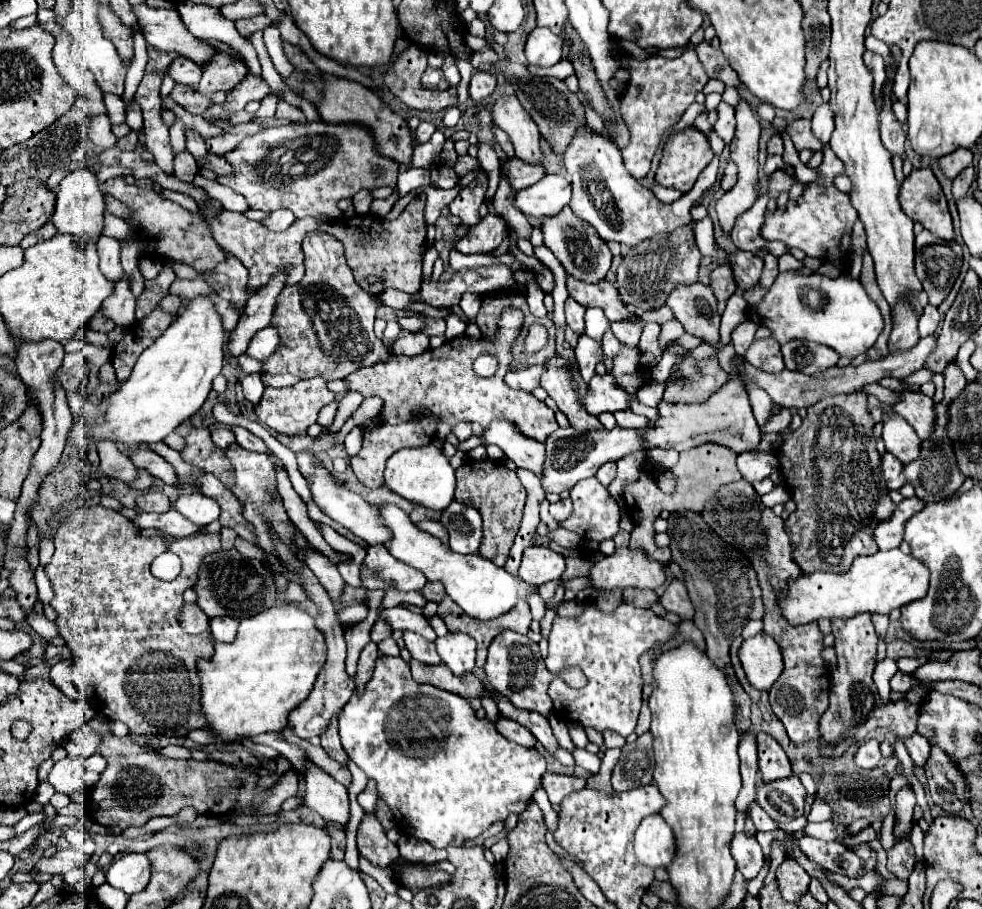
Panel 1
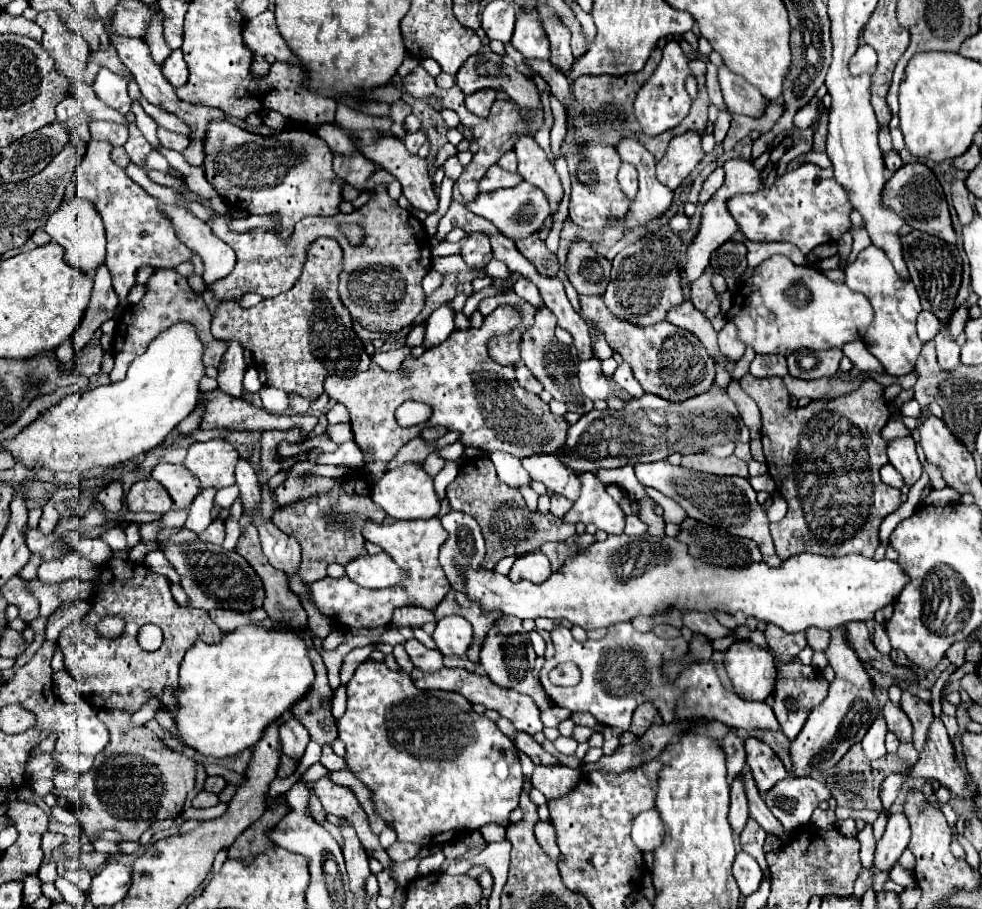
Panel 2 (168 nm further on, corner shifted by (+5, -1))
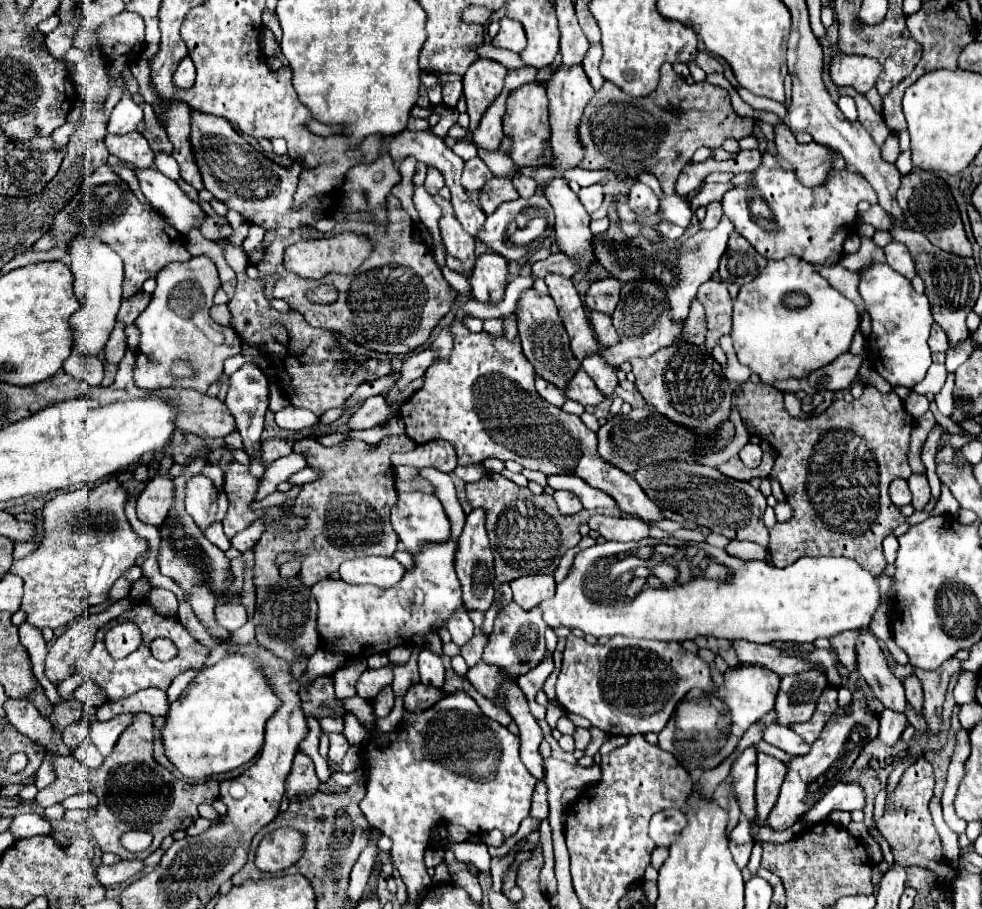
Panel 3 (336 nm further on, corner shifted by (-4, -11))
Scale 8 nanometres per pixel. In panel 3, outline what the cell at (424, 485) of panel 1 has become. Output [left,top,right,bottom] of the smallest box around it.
[391,491,451,553]

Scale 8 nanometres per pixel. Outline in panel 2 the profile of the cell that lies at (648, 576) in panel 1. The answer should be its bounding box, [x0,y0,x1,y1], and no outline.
[466,535,908,633]

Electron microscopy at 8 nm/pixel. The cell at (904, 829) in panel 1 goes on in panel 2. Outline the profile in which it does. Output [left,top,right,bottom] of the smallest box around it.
[874,813,910,871]

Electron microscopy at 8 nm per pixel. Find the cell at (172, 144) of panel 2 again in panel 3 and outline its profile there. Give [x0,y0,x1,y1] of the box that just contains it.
[141,103,173,153]

